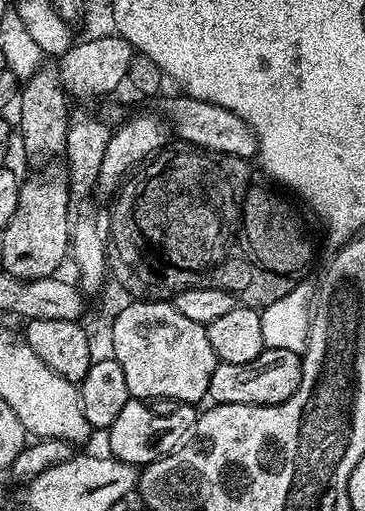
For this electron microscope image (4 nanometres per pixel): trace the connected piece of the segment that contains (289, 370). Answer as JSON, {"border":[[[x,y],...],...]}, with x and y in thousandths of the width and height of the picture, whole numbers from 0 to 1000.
{"border":[[[732,681],[701,705],[679,712],[600,708],[581,728],[564,779],[589,795],[603,791],[679,791],[682,795],[753,795],[786,787],[822,759],[827,693],[789,689],[789,681]]]}

